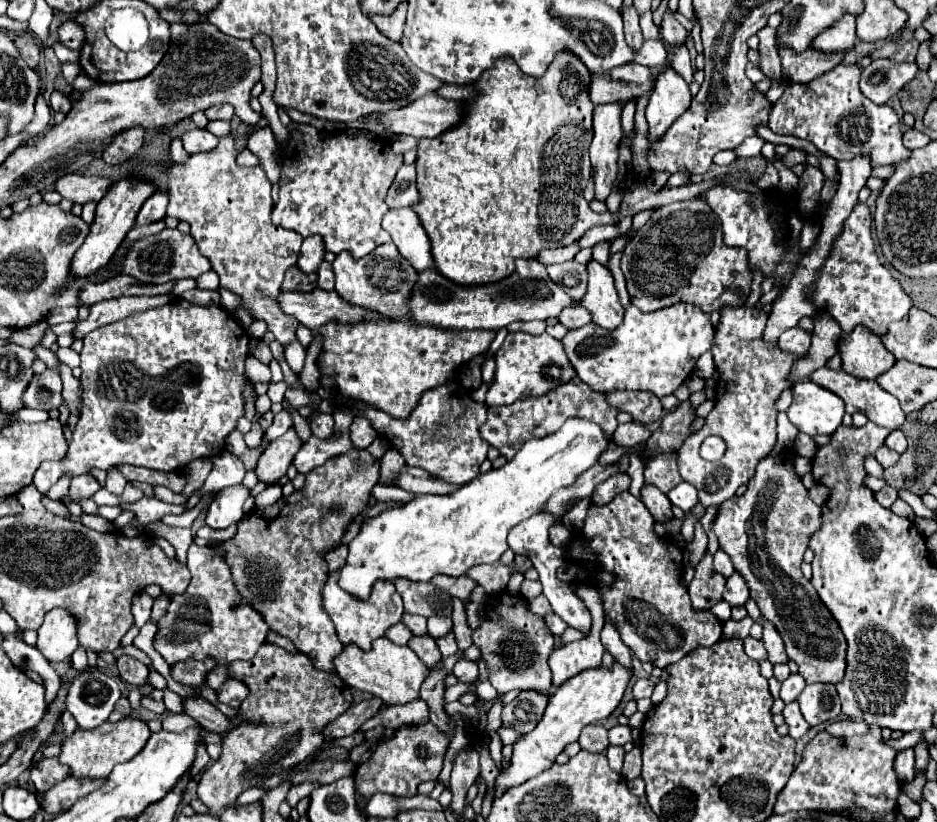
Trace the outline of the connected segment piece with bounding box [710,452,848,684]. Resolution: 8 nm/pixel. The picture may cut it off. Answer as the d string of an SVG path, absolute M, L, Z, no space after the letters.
M782 452L760 460L756 474L748 482L748 490L742 496L726 500L718 508L710 528L734 568L746 576L750 596L758 602L762 614L778 628L788 656L800 666L798 672L806 682L838 684L846 672L846 638L800 570L810 532L818 530L818 520L820 506L808 498L808 490L794 474L792 452Z

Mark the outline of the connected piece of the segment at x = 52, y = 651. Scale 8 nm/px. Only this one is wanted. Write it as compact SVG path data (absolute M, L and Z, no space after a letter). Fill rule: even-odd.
M54 608L46 614L42 626L38 628L36 648L48 662L64 662L78 648L76 620L70 612Z

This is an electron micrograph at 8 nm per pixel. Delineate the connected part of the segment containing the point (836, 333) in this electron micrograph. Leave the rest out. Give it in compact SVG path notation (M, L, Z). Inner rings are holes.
M818 312L814 316L814 330L812 330L812 346L808 354L798 358L792 364L790 380L800 382L816 368L822 368L828 358L832 358L838 352L838 338L842 336L842 330L838 322L828 312Z

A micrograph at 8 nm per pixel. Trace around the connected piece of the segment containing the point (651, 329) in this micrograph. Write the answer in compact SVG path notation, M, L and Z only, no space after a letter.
M630 304L618 328L606 330L590 322L578 330L568 330L562 344L578 378L592 390L648 390L662 398L672 394L692 374L696 360L704 352L712 350L714 326L700 308L690 304L672 304L650 314Z

